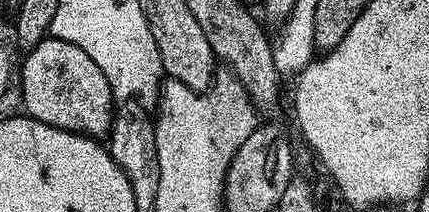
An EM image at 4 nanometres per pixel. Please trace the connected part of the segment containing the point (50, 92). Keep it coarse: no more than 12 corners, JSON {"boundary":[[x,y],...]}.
{"boundary":[[47,36],[22,62],[29,117],[109,135],[116,109],[88,52]]}

